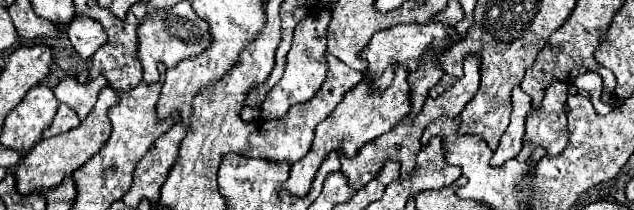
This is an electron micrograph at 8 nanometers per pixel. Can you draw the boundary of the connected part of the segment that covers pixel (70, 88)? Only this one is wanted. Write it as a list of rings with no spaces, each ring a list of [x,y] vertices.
[[[65,76],[55,88],[55,96],[59,102],[73,108],[79,120],[85,120],[87,114],[93,110],[97,102],[97,94],[103,90],[103,86],[107,86],[107,80],[101,76],[87,84],[77,84],[71,76]]]

